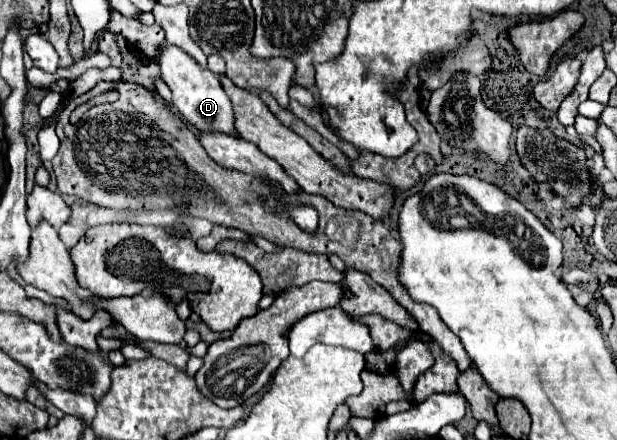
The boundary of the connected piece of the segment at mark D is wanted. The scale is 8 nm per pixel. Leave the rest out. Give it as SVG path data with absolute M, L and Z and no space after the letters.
M165 44L165 48L161 48L159 68L161 68L161 78L173 92L173 108L191 126L195 126L199 132L221 132L227 136L237 136L233 104L225 94L217 74L213 74L207 68L201 68L191 56L187 56L177 46L171 44Z

